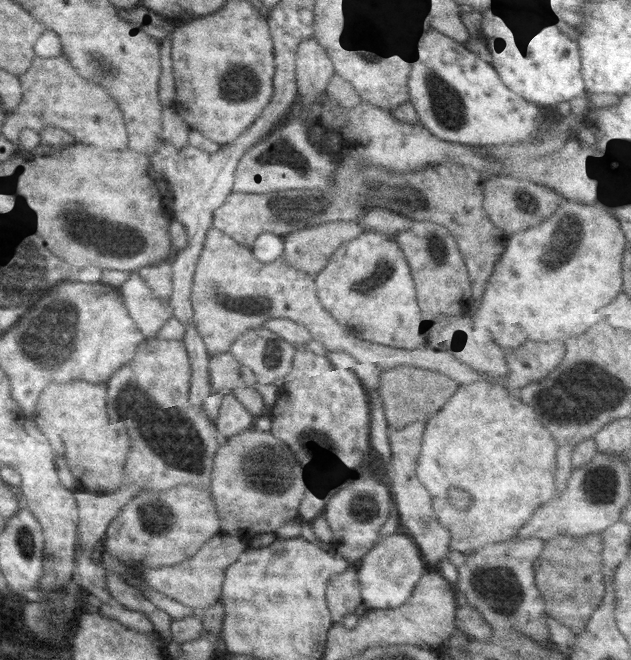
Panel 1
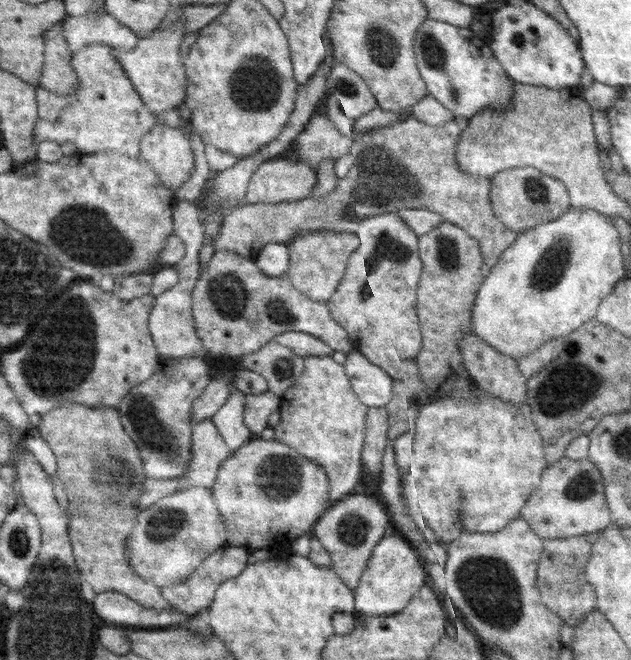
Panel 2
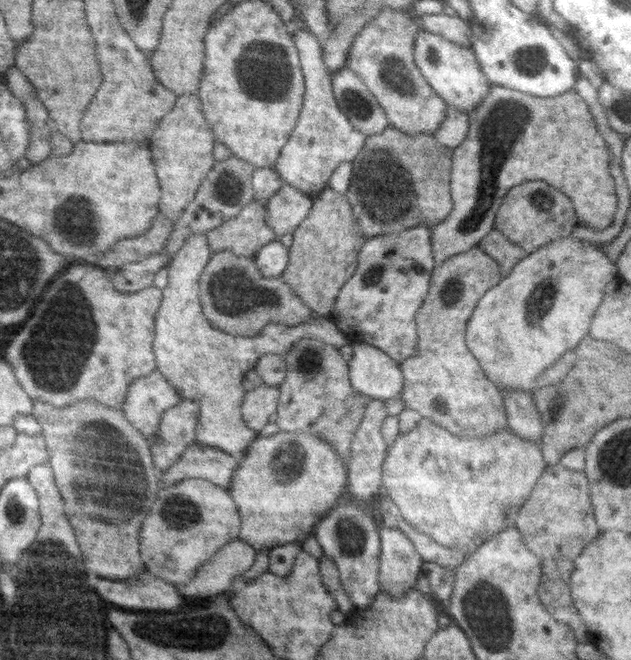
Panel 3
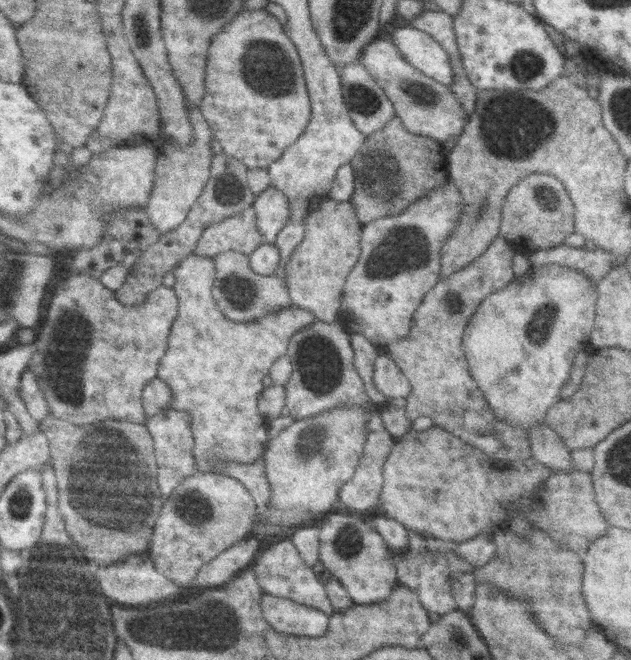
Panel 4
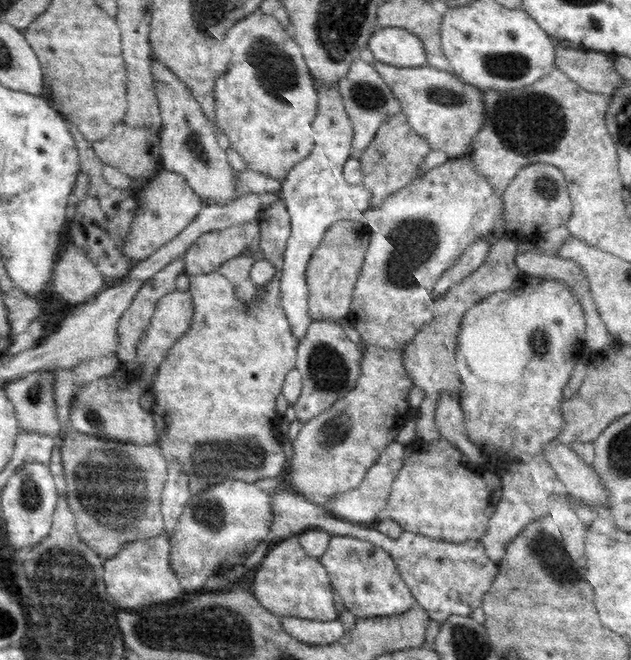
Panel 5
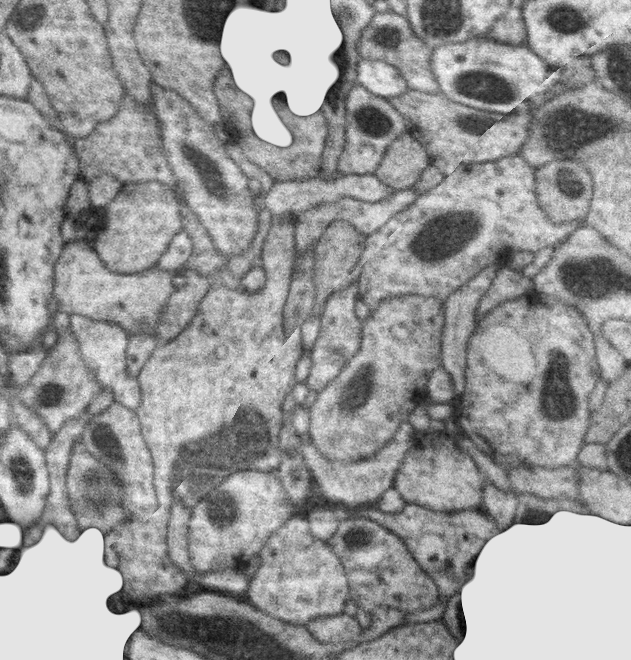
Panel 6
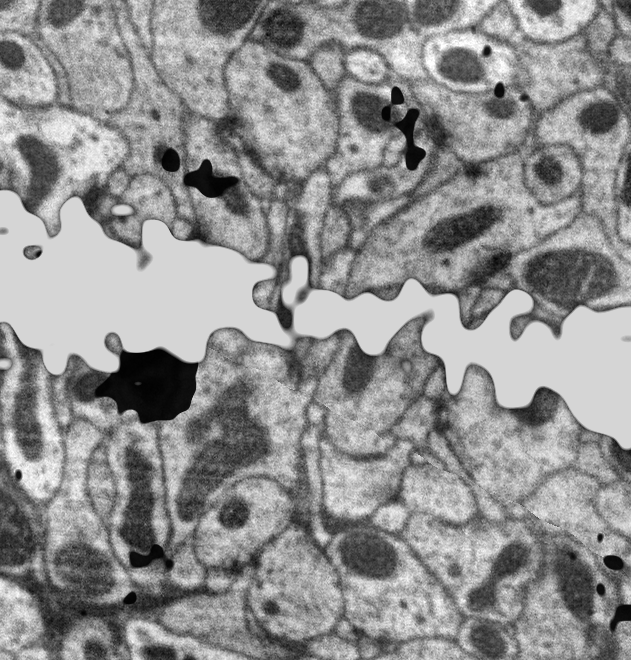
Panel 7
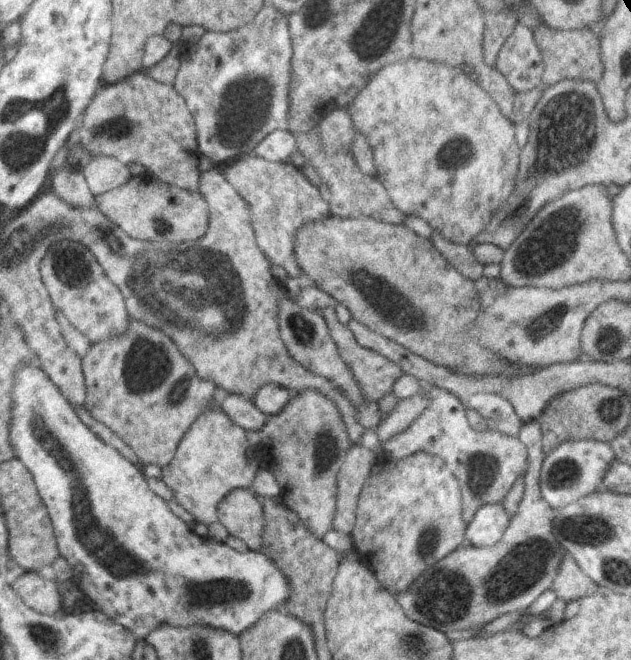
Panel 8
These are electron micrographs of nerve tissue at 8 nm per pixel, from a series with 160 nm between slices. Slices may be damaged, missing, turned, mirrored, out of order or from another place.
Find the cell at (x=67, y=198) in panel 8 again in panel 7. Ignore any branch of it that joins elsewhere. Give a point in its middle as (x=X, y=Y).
(x=184, y=572)

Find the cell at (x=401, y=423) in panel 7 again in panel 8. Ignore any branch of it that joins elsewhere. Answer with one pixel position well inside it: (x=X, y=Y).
(x=355, y=193)

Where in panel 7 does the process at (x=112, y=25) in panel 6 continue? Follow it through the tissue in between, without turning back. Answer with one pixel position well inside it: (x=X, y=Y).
(x=140, y=3)

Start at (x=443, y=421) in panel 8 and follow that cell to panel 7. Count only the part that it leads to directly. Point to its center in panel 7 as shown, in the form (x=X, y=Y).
(x=369, y=114)

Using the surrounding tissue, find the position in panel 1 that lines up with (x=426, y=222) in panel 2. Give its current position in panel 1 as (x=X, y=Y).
(x=421, y=233)

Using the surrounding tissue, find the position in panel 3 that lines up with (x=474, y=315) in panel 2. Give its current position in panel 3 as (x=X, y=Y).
(x=474, y=325)

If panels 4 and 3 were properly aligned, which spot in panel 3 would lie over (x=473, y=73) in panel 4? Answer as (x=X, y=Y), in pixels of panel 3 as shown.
(x=476, y=76)

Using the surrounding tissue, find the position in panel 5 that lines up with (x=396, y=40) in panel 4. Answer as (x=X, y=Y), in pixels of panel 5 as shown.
(x=391, y=34)

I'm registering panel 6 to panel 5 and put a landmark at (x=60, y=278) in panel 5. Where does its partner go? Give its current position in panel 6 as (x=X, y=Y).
(x=42, y=287)

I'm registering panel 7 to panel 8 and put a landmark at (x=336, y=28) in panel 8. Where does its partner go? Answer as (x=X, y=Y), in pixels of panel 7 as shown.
(x=510, y=584)

